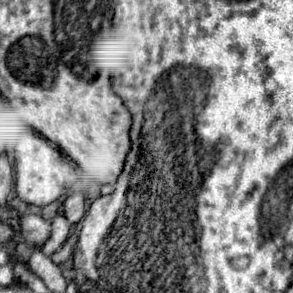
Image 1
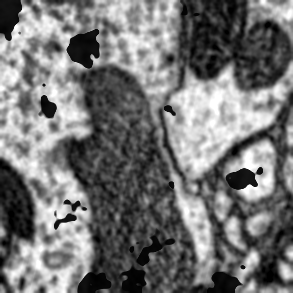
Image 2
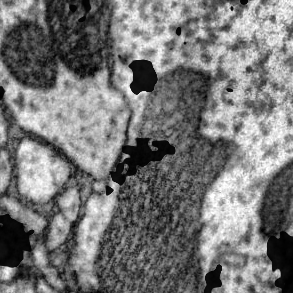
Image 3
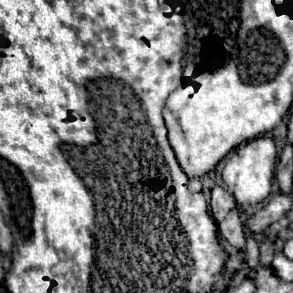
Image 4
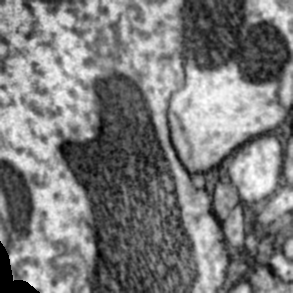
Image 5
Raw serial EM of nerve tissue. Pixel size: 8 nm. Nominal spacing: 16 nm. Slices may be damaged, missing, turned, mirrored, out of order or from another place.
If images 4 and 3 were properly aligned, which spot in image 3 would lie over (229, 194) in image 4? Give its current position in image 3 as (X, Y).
(61, 193)

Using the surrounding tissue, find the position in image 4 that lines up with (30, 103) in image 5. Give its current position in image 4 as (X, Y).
(26, 105)

